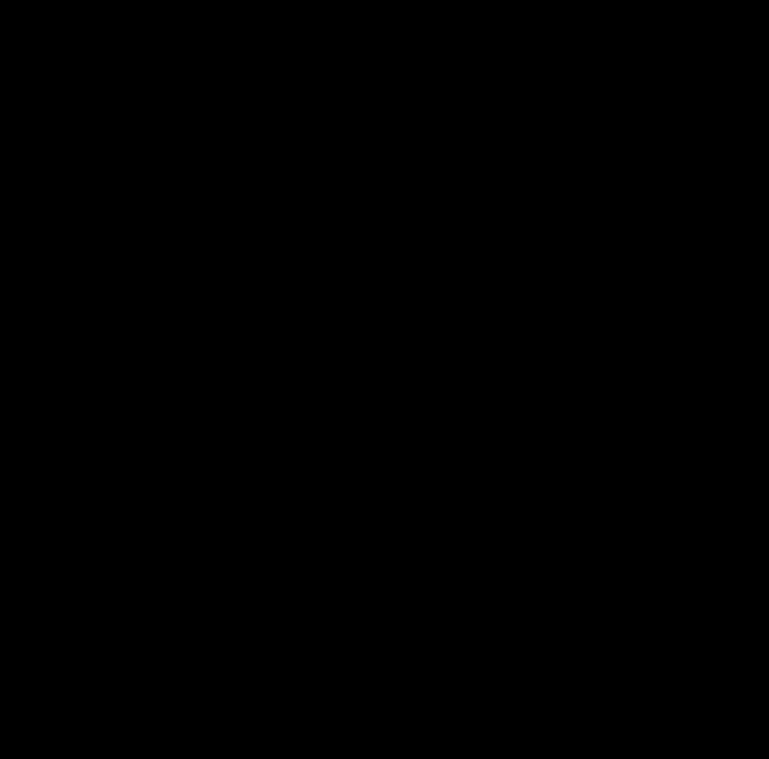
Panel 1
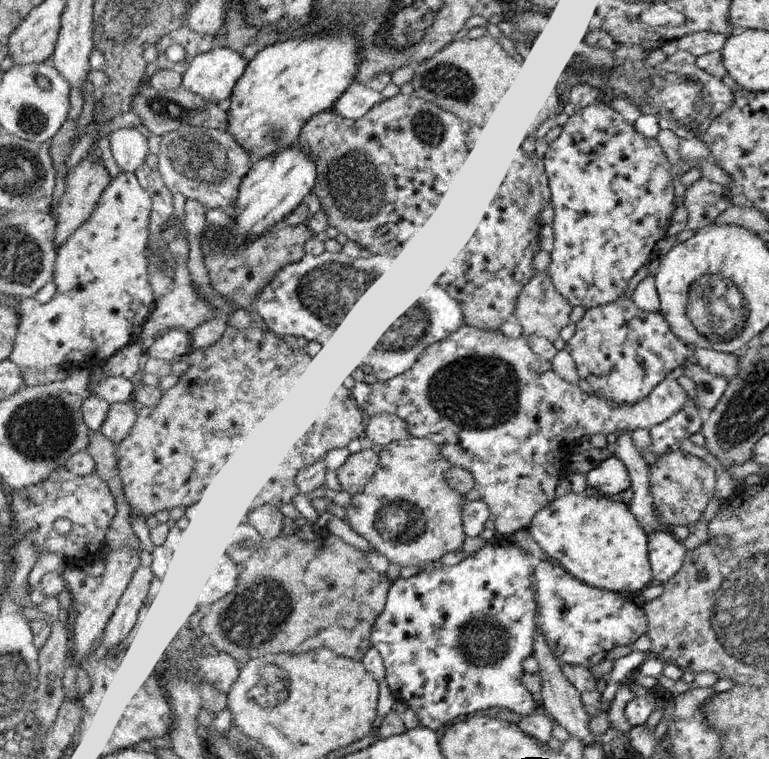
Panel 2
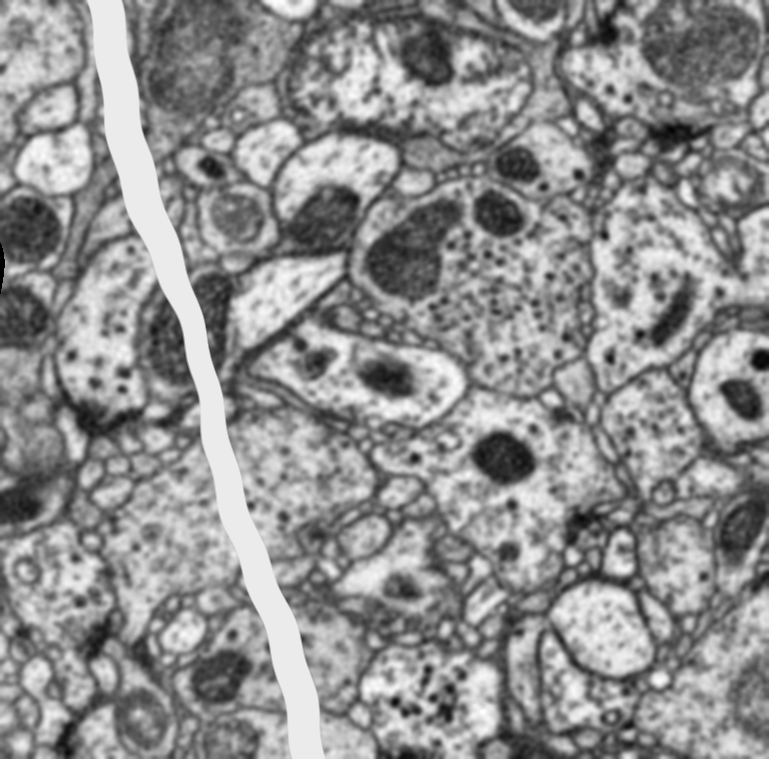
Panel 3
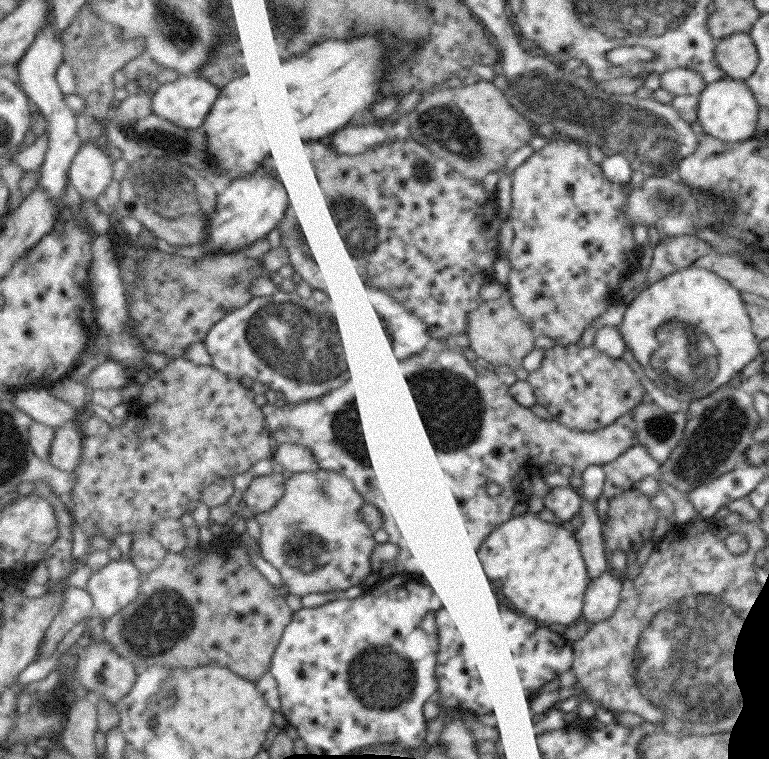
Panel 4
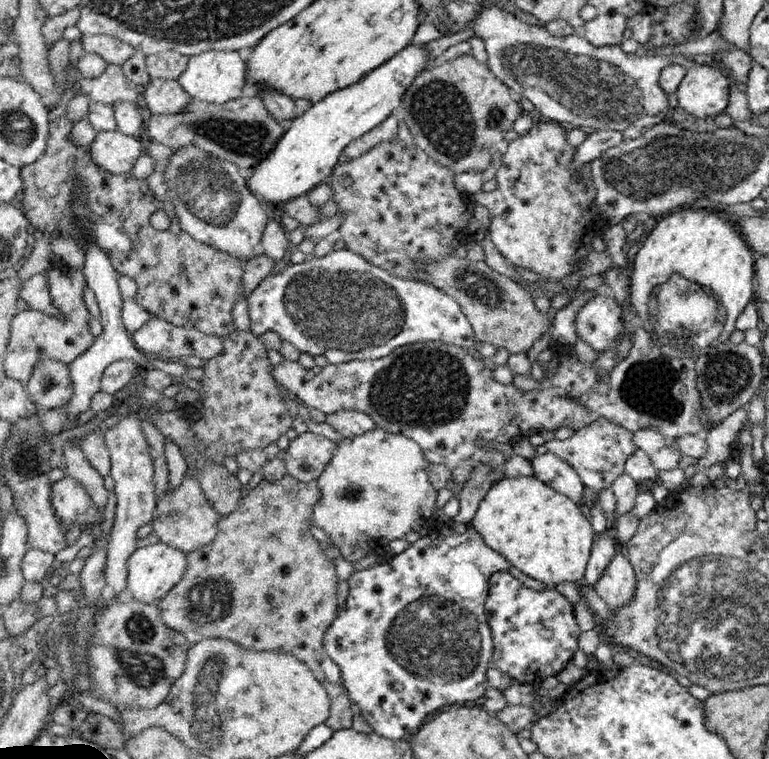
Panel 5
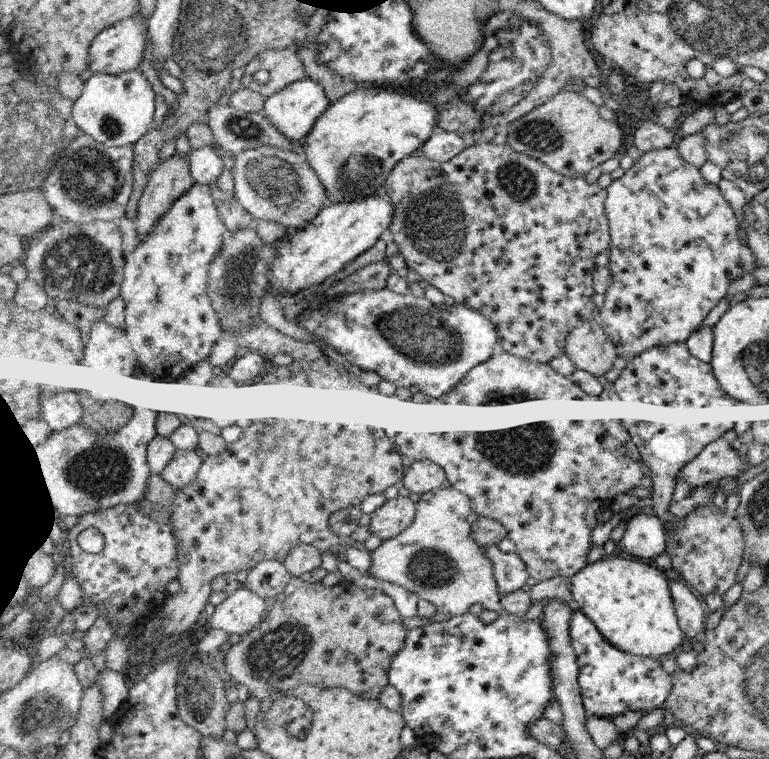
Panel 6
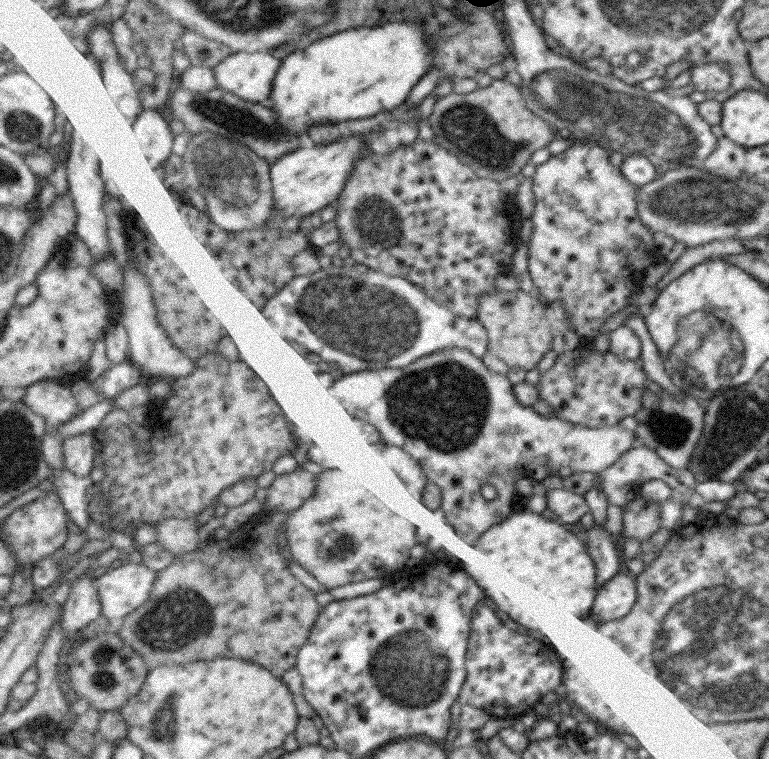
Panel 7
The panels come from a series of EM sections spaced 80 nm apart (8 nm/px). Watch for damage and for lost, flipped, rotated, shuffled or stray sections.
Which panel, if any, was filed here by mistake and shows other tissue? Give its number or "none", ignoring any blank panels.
none

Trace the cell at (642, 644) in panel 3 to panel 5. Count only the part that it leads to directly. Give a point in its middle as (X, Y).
(541, 531)

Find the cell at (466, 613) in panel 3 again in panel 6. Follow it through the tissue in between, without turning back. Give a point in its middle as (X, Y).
(511, 575)

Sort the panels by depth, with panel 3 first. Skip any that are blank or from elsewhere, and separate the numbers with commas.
3, 6, 2, 4, 7, 5

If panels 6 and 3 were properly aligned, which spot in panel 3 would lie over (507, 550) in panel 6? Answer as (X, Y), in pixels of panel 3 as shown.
(485, 568)

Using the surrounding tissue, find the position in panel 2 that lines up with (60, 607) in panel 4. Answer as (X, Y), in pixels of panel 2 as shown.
(126, 583)

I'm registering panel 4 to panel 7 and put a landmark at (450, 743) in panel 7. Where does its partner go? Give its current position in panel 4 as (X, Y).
(426, 747)

